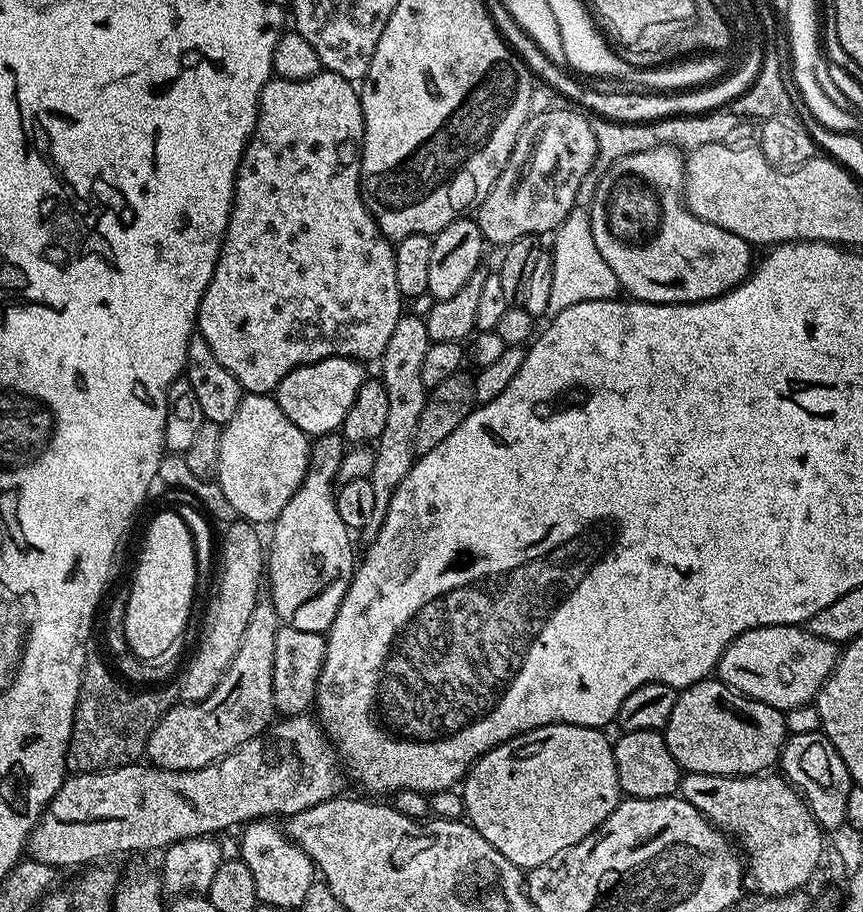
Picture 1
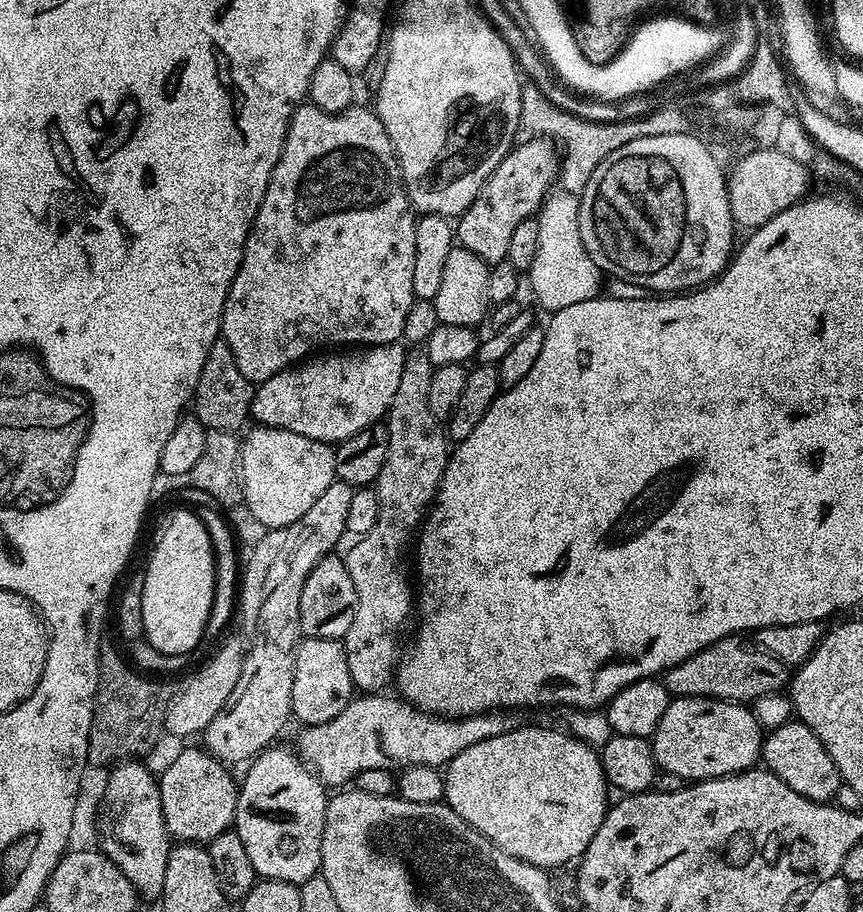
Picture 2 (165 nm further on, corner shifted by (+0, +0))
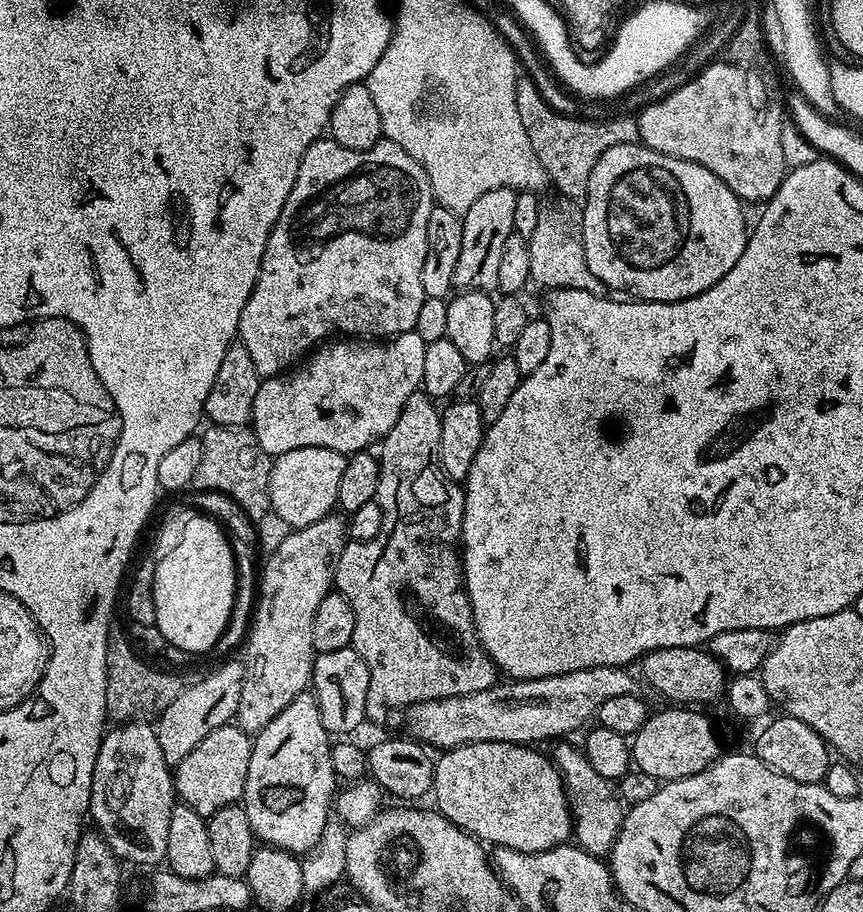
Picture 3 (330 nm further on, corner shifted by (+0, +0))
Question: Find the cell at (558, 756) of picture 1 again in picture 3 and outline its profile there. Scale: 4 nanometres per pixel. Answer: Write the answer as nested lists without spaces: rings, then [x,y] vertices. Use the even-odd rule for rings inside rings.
[[[474,742],[441,751],[432,779],[435,807],[450,823],[488,846],[545,852],[569,843],[574,825],[564,780],[551,759],[536,751],[540,750],[506,742]]]

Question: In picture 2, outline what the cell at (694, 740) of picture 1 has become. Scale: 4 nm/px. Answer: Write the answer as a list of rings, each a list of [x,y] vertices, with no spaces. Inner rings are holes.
[[[677,696],[669,699],[666,706],[666,714],[662,714],[662,722],[658,722],[656,733],[650,737],[653,758],[656,760],[657,769],[678,774],[685,782],[699,782],[702,780],[713,780],[719,776],[733,776],[735,772],[747,772],[750,768],[757,767],[758,761],[762,756],[765,733],[762,731],[760,723],[754,718],[751,707],[734,700],[715,700],[709,696]]]

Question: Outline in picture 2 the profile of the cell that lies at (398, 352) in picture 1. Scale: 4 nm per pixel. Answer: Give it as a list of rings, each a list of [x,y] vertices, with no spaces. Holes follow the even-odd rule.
[[[423,351],[409,355],[404,361],[402,382],[398,384],[398,394],[394,394],[394,402],[388,408],[386,423],[390,450],[386,454],[386,463],[382,465],[382,474],[378,474],[375,490],[378,494],[378,522],[374,522],[374,530],[370,534],[359,537],[348,553],[343,553],[344,565],[350,570],[350,579],[354,581],[356,591],[356,609],[354,622],[350,622],[350,630],[346,630],[342,641],[346,650],[346,666],[350,666],[350,678],[353,685],[361,693],[376,694],[387,684],[391,685],[394,673],[402,659],[400,652],[400,631],[414,616],[414,580],[408,577],[409,555],[414,544],[414,537],[423,525],[430,509],[439,493],[444,472],[448,469],[450,459],[450,441],[442,427],[441,421],[430,414],[430,378],[433,366],[430,358]]]

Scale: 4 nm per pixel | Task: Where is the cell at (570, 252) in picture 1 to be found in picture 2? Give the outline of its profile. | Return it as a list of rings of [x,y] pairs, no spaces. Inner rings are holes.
[[[553,190],[549,192],[540,207],[538,219],[541,233],[538,234],[538,255],[528,268],[526,280],[532,283],[532,292],[536,300],[551,314],[566,310],[566,306],[575,306],[577,302],[597,299],[601,295],[600,267],[590,258],[586,246],[582,246],[582,234],[578,226],[580,197],[575,192]]]

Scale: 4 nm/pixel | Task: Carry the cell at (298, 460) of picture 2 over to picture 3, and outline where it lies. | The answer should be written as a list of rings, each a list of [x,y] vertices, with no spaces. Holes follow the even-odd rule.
[[[302,446],[302,450],[286,450],[286,454],[275,457],[268,487],[272,511],[278,514],[278,518],[283,518],[292,530],[310,526],[310,522],[318,522],[329,515],[337,507],[338,486],[342,486],[342,470],[346,470],[347,461],[348,456],[345,453],[318,446]]]

